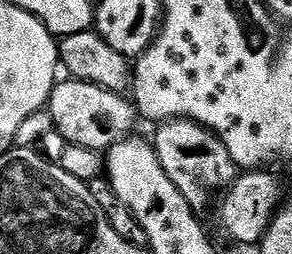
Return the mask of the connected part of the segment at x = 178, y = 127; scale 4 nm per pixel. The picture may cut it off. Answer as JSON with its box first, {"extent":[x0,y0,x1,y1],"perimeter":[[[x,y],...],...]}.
{"extent":[153,121,237,215],"perimeter":[[[165,121],[156,129],[159,130],[153,136],[153,144],[161,167],[165,167],[165,175],[169,175],[177,191],[185,195],[185,203],[189,203],[191,210],[197,215],[203,215],[211,205],[211,189],[222,190],[235,182],[237,166],[229,155],[229,147],[221,143],[221,139],[212,129],[207,129],[196,121]]]}

